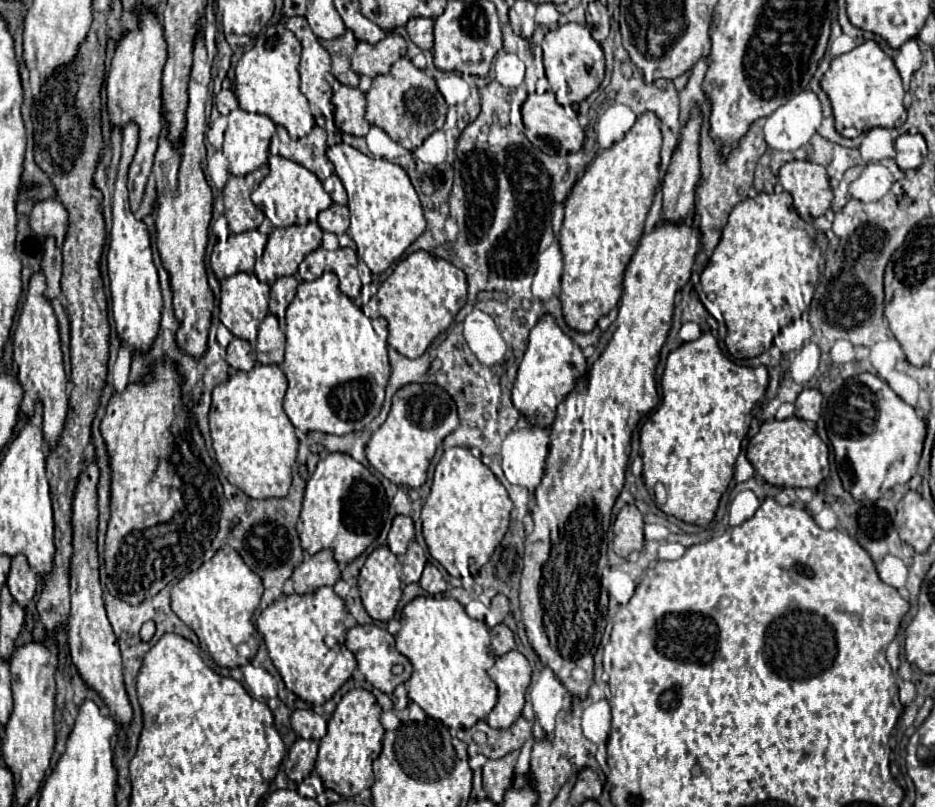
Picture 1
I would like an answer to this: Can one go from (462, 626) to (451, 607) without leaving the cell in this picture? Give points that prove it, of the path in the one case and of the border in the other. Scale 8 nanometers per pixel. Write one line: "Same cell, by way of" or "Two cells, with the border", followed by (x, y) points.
Same cell, by way of (452, 626)

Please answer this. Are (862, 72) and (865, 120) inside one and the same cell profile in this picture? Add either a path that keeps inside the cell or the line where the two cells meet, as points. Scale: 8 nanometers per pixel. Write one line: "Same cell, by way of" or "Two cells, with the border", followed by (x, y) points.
Same cell, by way of (861, 96)

